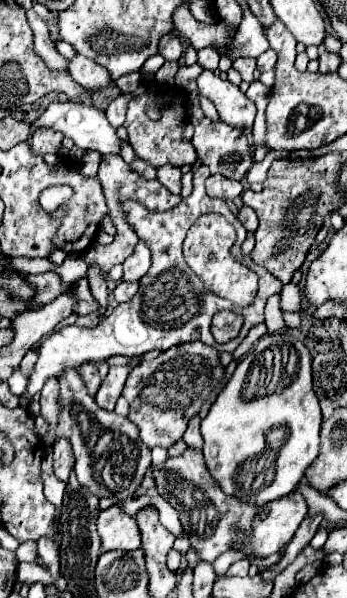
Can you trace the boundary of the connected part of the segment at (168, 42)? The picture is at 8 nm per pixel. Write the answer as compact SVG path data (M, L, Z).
M163 35L161 43L159 43L159 53L169 61L177 61L183 53L179 37L177 35Z

